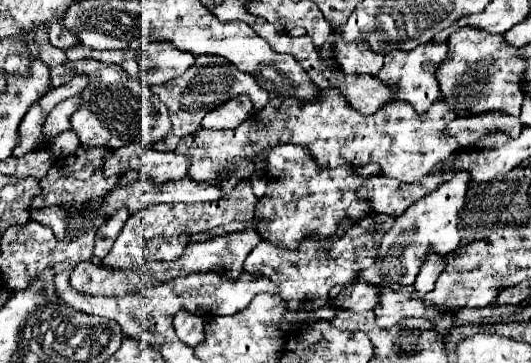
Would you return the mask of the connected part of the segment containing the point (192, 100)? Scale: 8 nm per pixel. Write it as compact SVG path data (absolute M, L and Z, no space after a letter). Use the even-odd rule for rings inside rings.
M215 55L197 57L193 67L189 67L181 77L171 79L165 85L151 87L151 93L155 97L159 97L167 105L169 117L171 117L171 133L167 137L163 137L163 141L159 145L153 145L153 149L157 149L157 151L173 151L181 137L185 137L187 133L193 133L193 131L199 129L199 123L205 117L205 113L209 113L211 109L223 105L231 97L247 95L257 111L263 109L269 103L269 93L265 89L261 89L259 85L255 85L255 79L251 75L237 71L235 65L227 63L227 59L215 57ZM179 113L181 113L183 121L179 121Z

